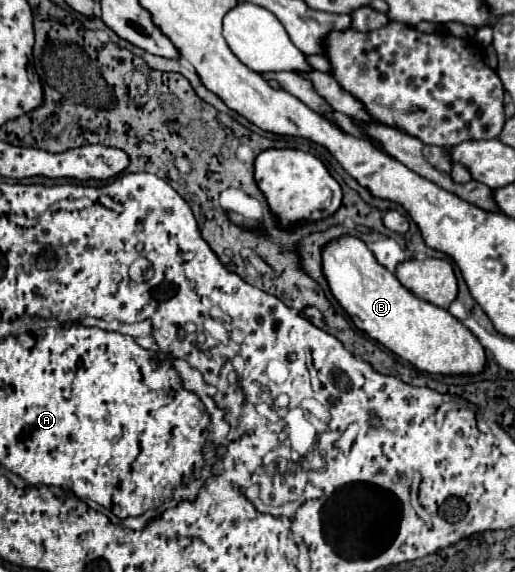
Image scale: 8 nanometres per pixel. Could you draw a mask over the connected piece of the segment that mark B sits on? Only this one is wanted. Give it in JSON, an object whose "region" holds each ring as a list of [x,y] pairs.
{"region":[[[342,235],[322,247],[322,273],[330,293],[350,315],[354,325],[382,343],[416,369],[442,375],[476,375],[484,369],[486,355],[480,341],[446,309],[422,301],[400,285],[394,273],[382,267],[362,239]]]}

